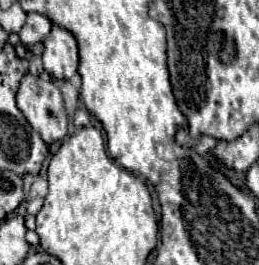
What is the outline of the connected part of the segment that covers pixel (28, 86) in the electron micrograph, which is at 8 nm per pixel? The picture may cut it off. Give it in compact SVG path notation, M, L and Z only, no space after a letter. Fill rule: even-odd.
M27 74L17 92L17 108L25 114L27 122L45 144L53 144L67 134L67 112L63 96L51 80Z

